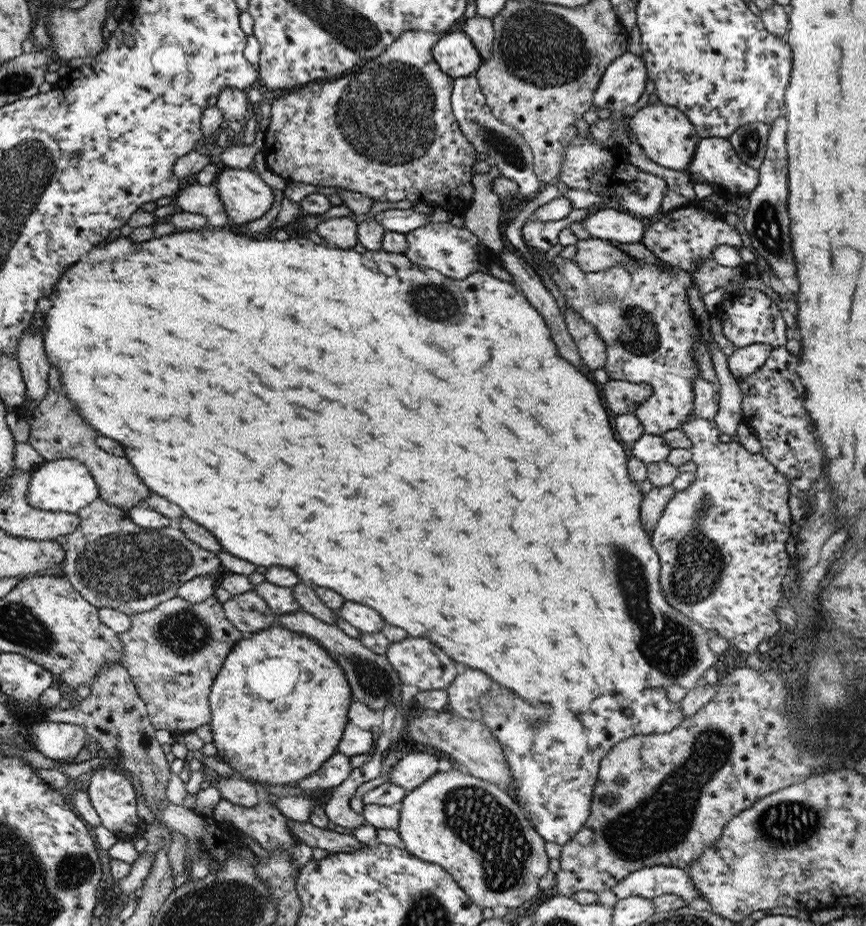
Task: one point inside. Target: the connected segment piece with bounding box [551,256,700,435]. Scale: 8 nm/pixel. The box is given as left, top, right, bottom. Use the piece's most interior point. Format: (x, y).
(641, 311)

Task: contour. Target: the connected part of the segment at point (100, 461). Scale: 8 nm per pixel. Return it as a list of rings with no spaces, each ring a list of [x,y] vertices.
[[[49,388],[40,403],[32,401],[26,392],[23,404],[16,411],[30,424],[29,444],[45,460],[73,458],[83,462],[94,476],[99,487],[99,497],[104,501],[128,511],[132,507],[140,506],[140,501],[144,501],[152,493],[136,474],[135,468],[129,460],[120,455],[112,455],[99,447],[98,431],[80,417],[76,406],[60,390]]]

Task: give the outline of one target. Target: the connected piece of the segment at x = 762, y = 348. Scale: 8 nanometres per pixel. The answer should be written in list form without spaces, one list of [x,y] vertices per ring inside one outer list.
[[[751,344],[737,348],[728,357],[729,371],[735,377],[746,377],[754,374],[768,360],[773,346],[769,344]]]

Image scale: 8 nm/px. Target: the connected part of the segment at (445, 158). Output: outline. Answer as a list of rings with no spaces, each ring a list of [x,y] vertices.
[[[408,30],[402,32],[386,50],[376,58],[363,61],[355,66],[339,79],[324,84],[308,83],[298,90],[280,97],[271,106],[271,120],[265,130],[262,131],[261,149],[265,156],[265,166],[274,174],[281,176],[289,182],[302,182],[312,184],[315,187],[337,187],[354,192],[367,194],[375,202],[398,201],[419,204],[419,207],[427,206],[428,210],[435,208],[449,209],[453,215],[466,214],[466,210],[473,204],[473,185],[471,184],[472,166],[478,160],[478,150],[466,140],[466,136],[460,130],[460,124],[452,110],[452,85],[454,79],[444,74],[436,62],[434,62],[432,47],[440,40],[440,33],[426,32],[424,30]]]

